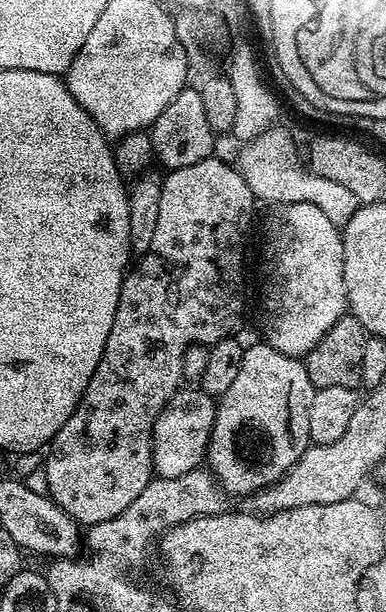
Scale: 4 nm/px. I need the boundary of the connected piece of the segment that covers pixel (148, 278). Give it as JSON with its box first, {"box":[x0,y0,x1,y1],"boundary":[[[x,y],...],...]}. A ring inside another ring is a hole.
{"box":[43,161,255,528],"boundary":[[[213,161],[196,162],[193,166],[182,170],[170,170],[164,175],[159,196],[159,220],[155,223],[155,236],[151,240],[151,248],[146,254],[140,255],[138,262],[141,263],[137,268],[130,269],[126,273],[125,281],[121,283],[119,304],[115,312],[115,320],[111,324],[111,332],[107,336],[107,344],[103,348],[103,356],[99,360],[80,402],[77,403],[77,409],[53,437],[53,447],[48,451],[50,454],[47,454],[44,459],[43,469],[47,478],[48,497],[68,518],[72,518],[82,527],[88,528],[122,514],[137,499],[139,492],[143,492],[143,488],[147,488],[147,484],[154,477],[153,429],[157,423],[157,417],[165,411],[166,404],[173,399],[173,395],[178,390],[182,389],[181,373],[183,372],[185,353],[198,344],[212,348],[225,338],[233,338],[236,335],[236,330],[241,326],[241,313],[245,310],[245,229],[248,228],[249,221],[253,218],[255,195],[250,186],[246,184],[240,169],[233,167],[232,170],[231,167],[224,166],[221,162]]]}

